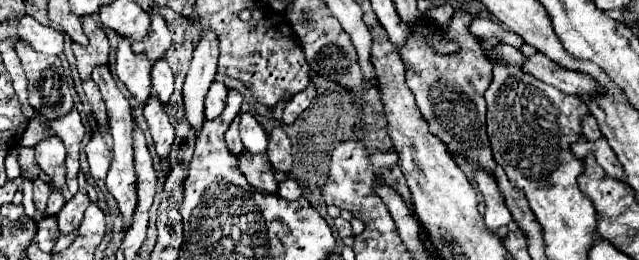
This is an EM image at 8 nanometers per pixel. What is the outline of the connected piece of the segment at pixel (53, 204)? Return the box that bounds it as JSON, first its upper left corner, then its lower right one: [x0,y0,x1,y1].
[44,188,64,216]

